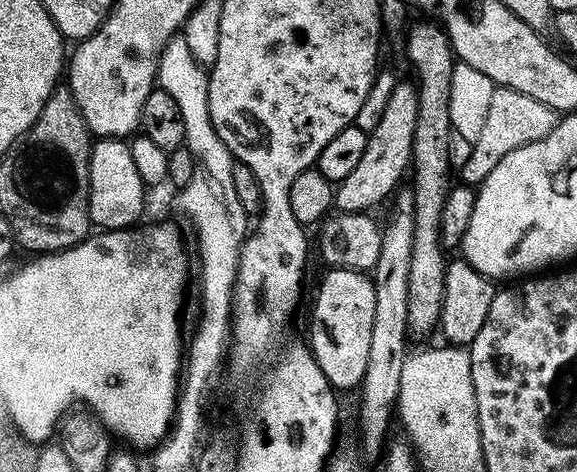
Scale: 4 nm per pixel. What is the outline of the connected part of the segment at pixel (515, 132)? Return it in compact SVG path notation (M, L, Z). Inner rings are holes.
M496 86L491 95L482 134L479 135L477 142L474 142L469 159L465 160L461 167L460 182L474 187L480 185L504 155L549 134L557 126L558 120L558 113L545 104L539 103L538 100L531 99L530 96L511 88Z

